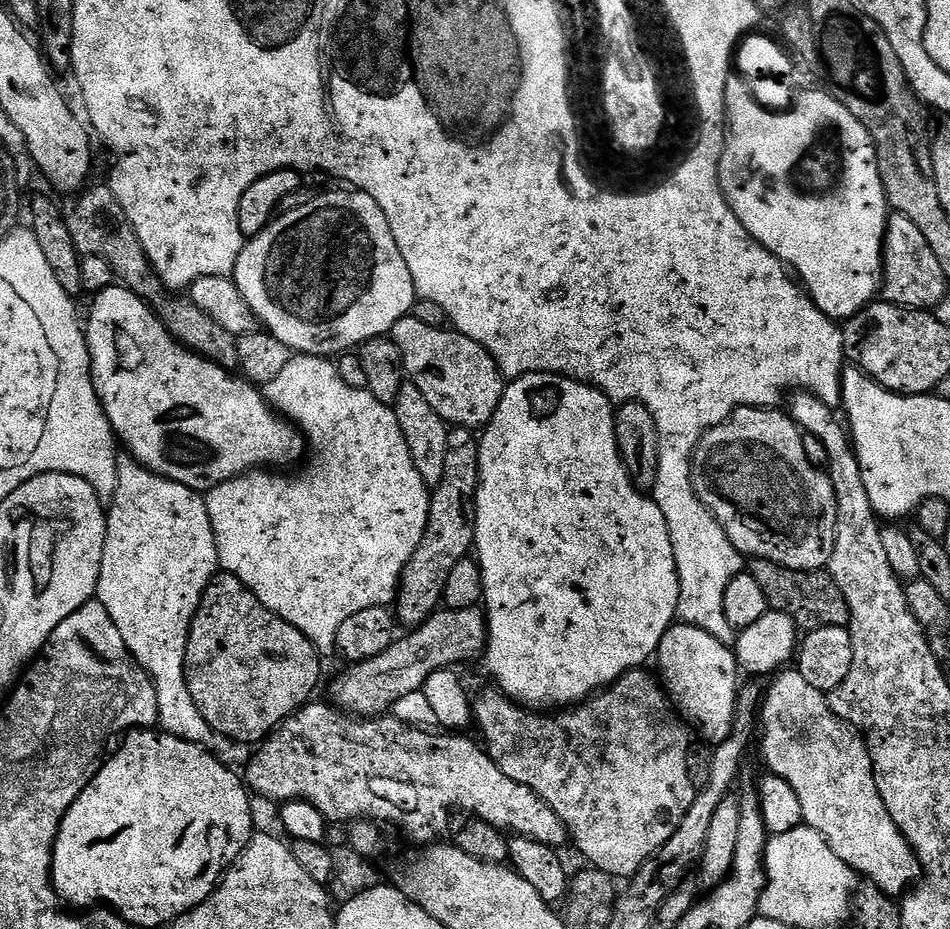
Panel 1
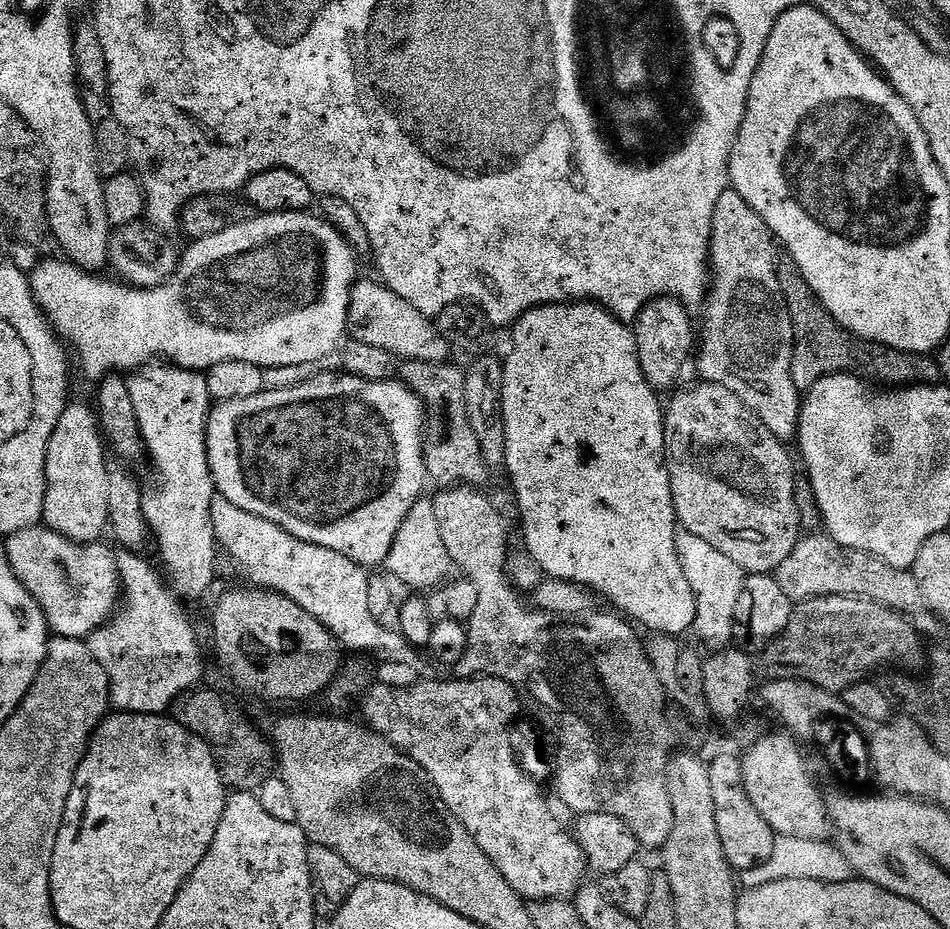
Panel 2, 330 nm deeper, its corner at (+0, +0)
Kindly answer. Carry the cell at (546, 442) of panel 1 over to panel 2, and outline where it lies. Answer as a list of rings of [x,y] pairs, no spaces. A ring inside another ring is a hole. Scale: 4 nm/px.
[[[569,302],[531,308],[525,316],[516,321],[511,332],[512,349],[508,352],[508,360],[506,356],[503,361],[502,410],[506,426],[504,468],[512,475],[512,488],[516,491],[516,504],[520,507],[520,520],[524,523],[523,547],[536,566],[544,571],[545,577],[569,580],[571,584],[578,584],[595,592],[597,597],[604,599],[605,596],[617,608],[613,608],[617,613],[623,614],[641,629],[649,628],[649,633],[677,638],[683,637],[683,632],[691,633],[696,622],[696,599],[694,590],[690,590],[690,582],[686,582],[686,570],[682,570],[682,562],[676,553],[678,521],[676,507],[672,501],[664,447],[666,412],[662,404],[660,408],[661,397],[649,386],[640,369],[633,329],[617,316],[611,316],[600,304]]]

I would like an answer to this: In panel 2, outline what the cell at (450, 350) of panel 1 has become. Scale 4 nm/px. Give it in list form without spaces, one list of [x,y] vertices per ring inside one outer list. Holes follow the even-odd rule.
[[[357,279],[352,287],[350,310],[348,311],[348,326],[359,343],[374,346],[378,350],[386,350],[401,361],[421,360],[431,364],[442,364],[449,359],[450,346],[436,329],[435,323],[429,317],[423,316],[406,298],[394,294],[383,282],[375,284],[372,280]]]

